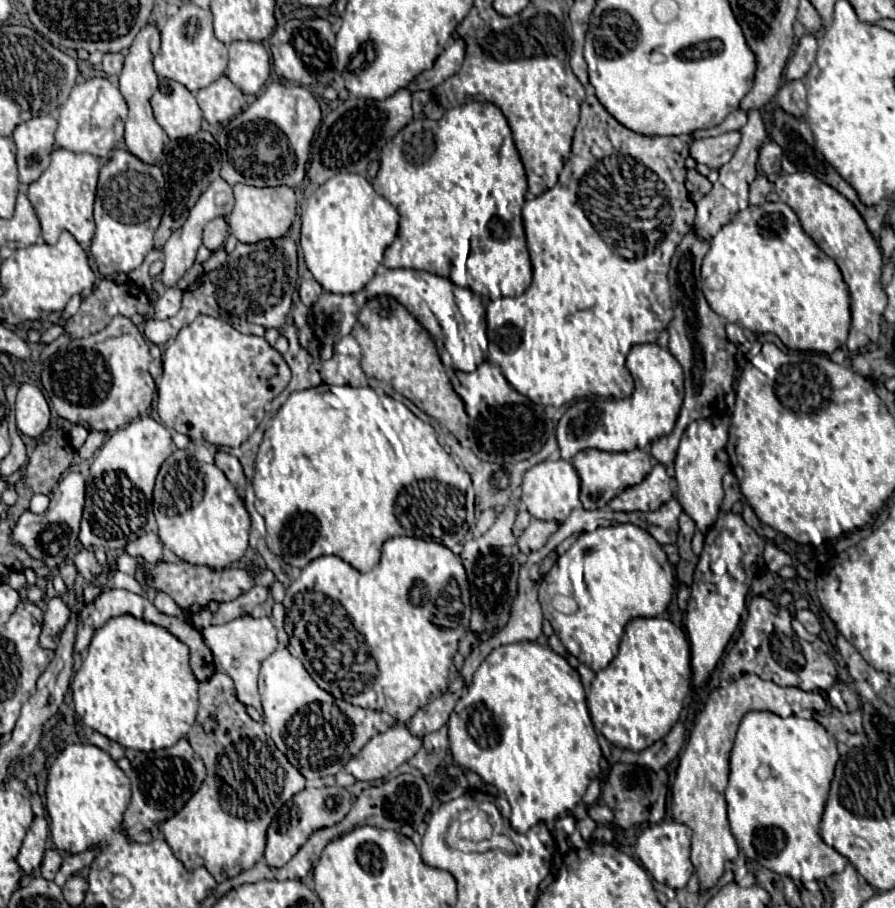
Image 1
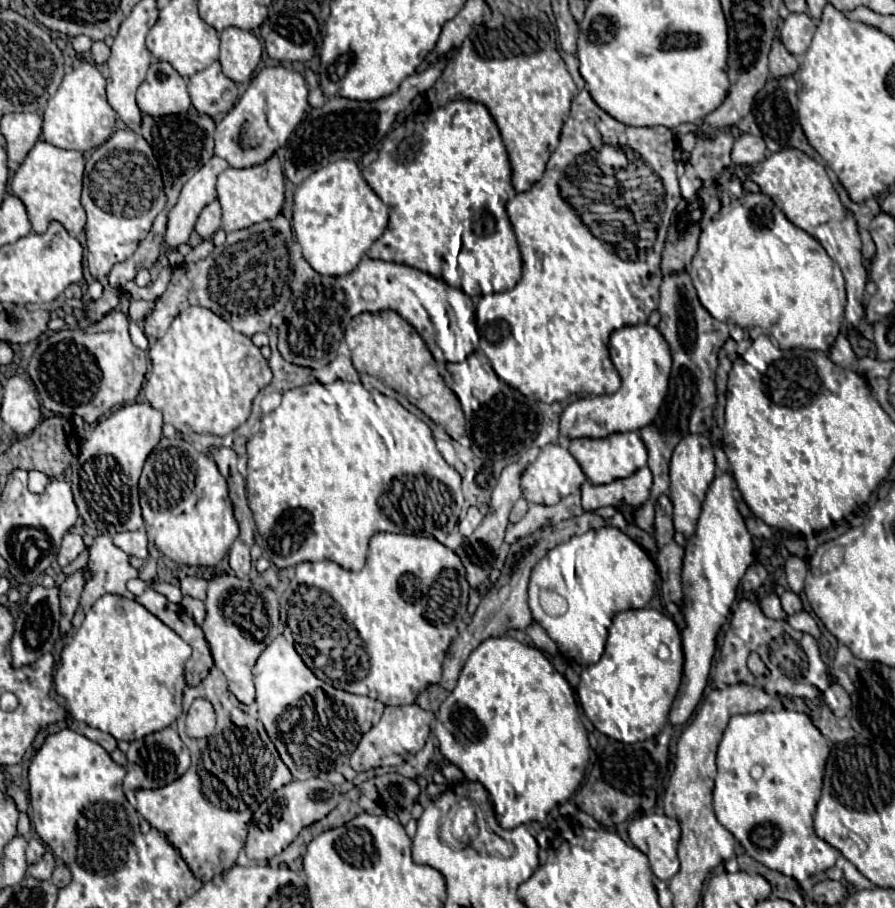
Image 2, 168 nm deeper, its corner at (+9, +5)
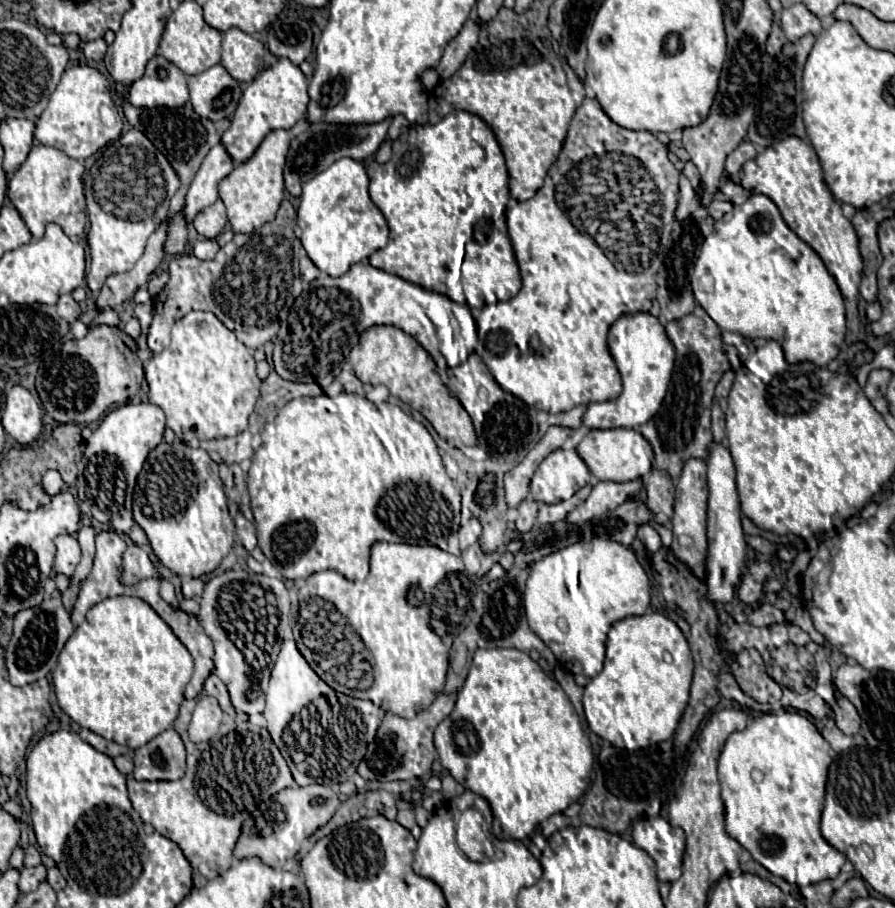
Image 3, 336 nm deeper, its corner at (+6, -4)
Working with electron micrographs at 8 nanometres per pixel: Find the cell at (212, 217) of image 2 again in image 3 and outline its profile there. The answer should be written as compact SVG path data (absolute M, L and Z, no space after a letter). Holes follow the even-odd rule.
M218 199L214 205L202 209L194 217L194 221L192 221L192 225L196 227L196 231L200 235L208 237L208 239L216 239L224 231L226 223L228 223L228 217L226 217L226 207L224 207L222 199Z

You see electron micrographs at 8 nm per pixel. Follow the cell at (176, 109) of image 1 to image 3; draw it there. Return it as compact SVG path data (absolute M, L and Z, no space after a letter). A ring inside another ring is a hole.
M154 55L140 79L128 89L134 107L178 107L188 101L186 75L162 55Z

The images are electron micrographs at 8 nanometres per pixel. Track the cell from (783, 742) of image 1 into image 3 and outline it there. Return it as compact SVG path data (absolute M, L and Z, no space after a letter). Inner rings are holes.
M793 709L782 713L762 713L752 719L744 731L736 731L728 737L718 758L718 779L726 805L728 835L748 849L750 855L770 873L798 887L812 885L822 879L834 879L846 861L846 855L834 849L820 832L830 763L830 745L822 741L822 735L812 721Z

